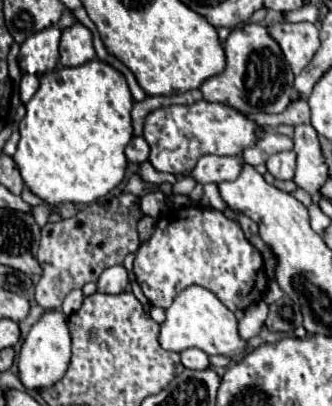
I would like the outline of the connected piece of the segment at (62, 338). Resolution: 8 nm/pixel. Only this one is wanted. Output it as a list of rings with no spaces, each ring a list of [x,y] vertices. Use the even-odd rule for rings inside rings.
[[[52,310],[52,312],[44,312],[40,316],[40,320],[30,328],[28,336],[24,338],[24,344],[20,348],[18,354],[18,376],[22,380],[22,384],[28,390],[38,390],[38,388],[46,388],[52,386],[54,382],[58,382],[64,372],[68,370],[72,352],[70,352],[72,340],[70,340],[70,332],[68,332],[68,316],[60,310]]]

